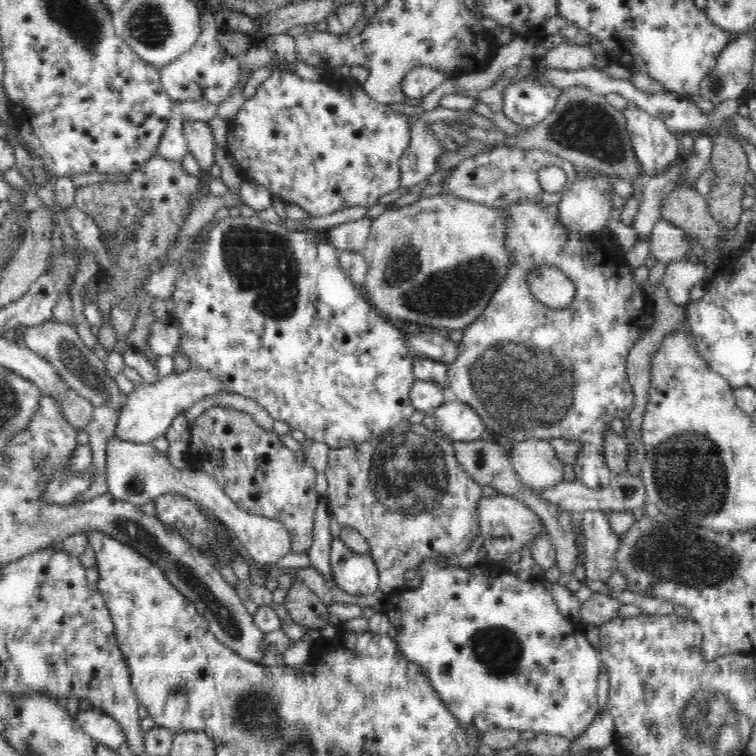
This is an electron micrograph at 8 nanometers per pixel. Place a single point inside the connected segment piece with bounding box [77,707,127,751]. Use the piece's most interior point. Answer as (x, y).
(100, 726)

